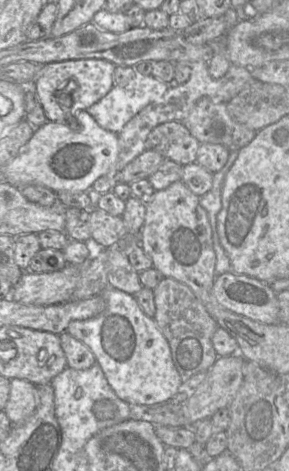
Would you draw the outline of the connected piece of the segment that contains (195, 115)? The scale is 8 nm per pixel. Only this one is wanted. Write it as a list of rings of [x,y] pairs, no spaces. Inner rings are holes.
[[[207,96],[196,101],[182,123],[200,143],[221,144],[229,151],[240,150],[256,135],[256,131],[231,118],[226,103],[215,102]]]

